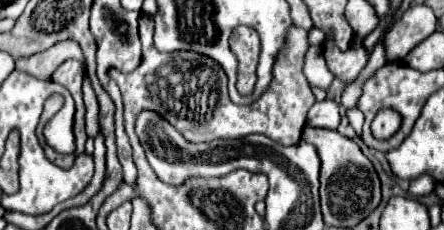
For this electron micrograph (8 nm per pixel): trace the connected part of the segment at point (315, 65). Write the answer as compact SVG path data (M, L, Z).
M311 59L305 63L305 77L311 83L311 87L319 87L319 89L327 89L331 85L331 81L335 79L335 75L329 71L327 63L323 59Z

